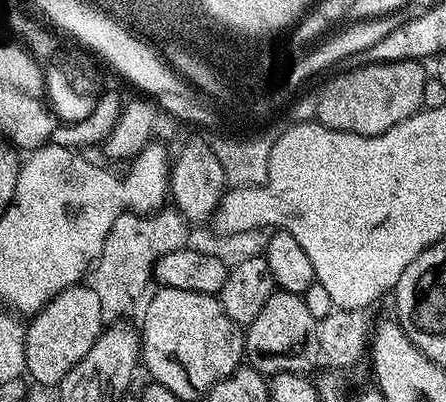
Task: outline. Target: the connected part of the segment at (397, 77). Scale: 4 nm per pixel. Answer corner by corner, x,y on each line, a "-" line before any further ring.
400,60
399,62
383,62
382,64
363,64
353,66
350,72
341,72
334,80
325,84
315,104
316,119
340,132
350,132
360,136
378,136
391,126
411,118
423,107
423,86
427,79
427,68
419,60

